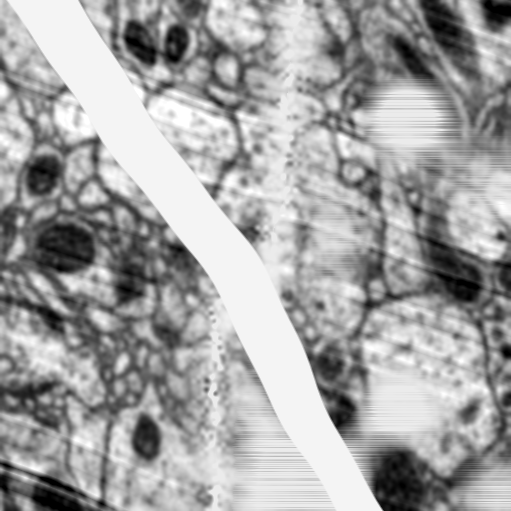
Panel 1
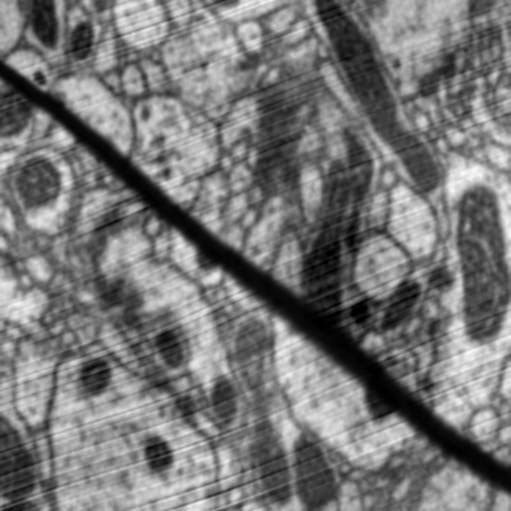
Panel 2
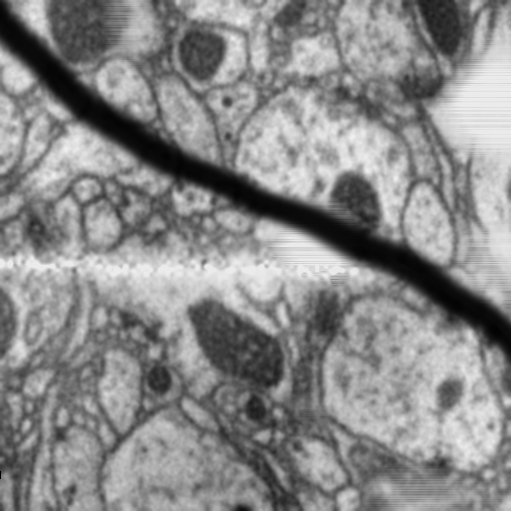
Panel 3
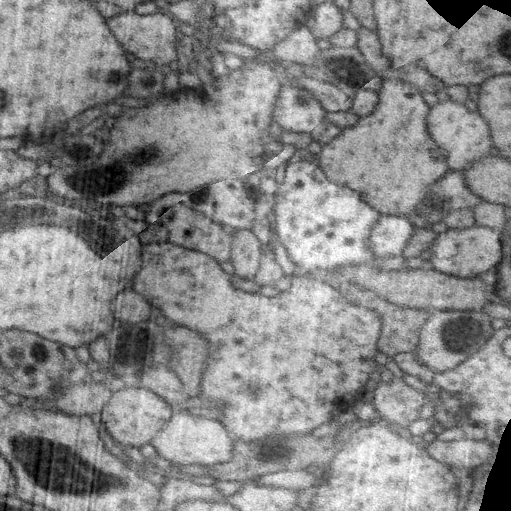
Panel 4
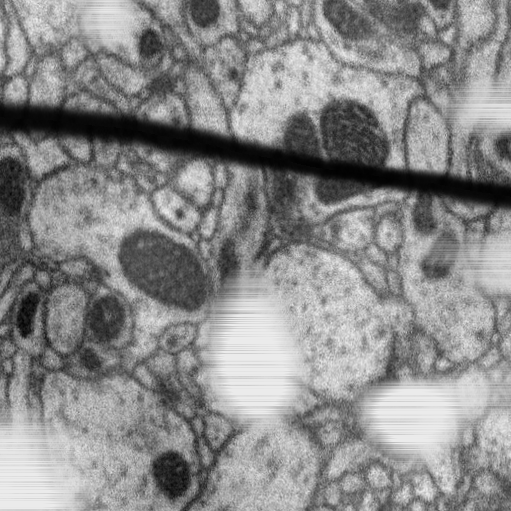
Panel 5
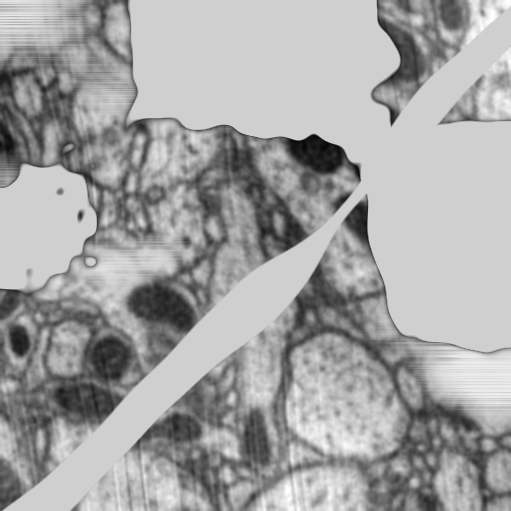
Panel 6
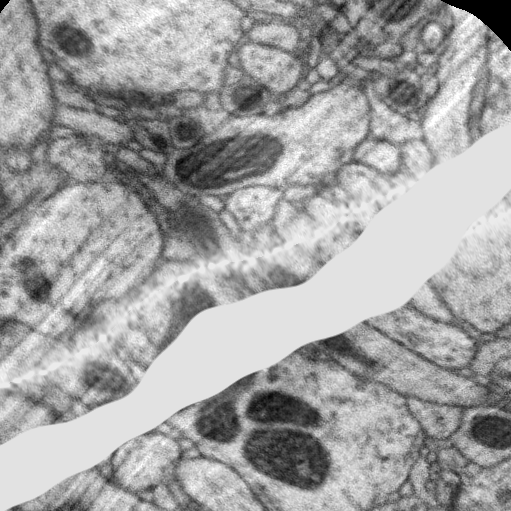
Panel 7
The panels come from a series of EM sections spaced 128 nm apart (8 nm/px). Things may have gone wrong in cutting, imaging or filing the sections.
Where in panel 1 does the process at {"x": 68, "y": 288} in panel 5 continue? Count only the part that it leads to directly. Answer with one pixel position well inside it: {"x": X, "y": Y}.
{"x": 88, "y": 440}

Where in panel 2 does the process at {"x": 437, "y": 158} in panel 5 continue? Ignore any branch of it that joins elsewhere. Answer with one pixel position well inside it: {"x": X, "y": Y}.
{"x": 410, "y": 219}

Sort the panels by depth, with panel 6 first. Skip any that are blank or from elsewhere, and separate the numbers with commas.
6, 5, 7, 3, 4, 2, 1

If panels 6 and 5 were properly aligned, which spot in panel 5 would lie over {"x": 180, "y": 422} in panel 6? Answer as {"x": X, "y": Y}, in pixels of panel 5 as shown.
{"x": 155, "y": 359}

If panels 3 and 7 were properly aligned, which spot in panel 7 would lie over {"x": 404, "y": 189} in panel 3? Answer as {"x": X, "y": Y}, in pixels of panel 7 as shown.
{"x": 270, "y": 497}

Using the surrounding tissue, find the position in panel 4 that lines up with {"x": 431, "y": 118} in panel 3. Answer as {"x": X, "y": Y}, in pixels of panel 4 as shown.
{"x": 282, "y": 490}

